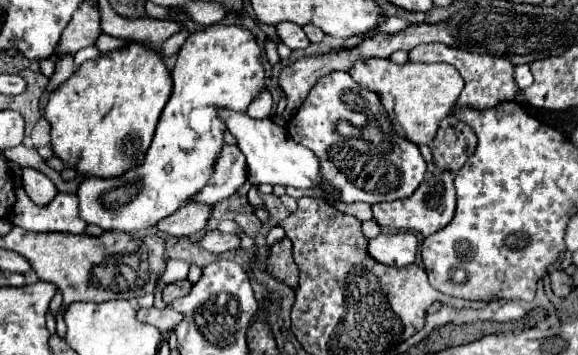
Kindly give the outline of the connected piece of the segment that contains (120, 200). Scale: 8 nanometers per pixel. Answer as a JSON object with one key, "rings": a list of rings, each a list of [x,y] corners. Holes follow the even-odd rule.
{"rings":[[[208,26],[202,32],[194,32],[178,52],[172,80],[172,96],[162,110],[144,164],[116,180],[84,178],[78,186],[78,216],[86,224],[96,224],[106,232],[150,228],[186,204],[198,188],[204,188],[212,174],[212,162],[220,154],[226,130],[216,116],[216,108],[224,104],[226,108],[246,112],[248,104],[264,88],[262,48],[256,44],[254,34],[240,26]],[[190,118],[194,118],[192,126],[188,126]]]}

